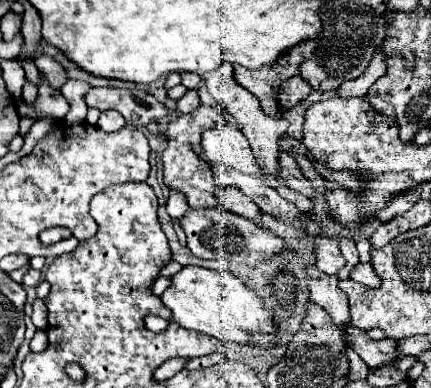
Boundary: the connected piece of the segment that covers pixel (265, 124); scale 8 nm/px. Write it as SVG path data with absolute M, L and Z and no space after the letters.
M220 64L214 72L208 72L208 74L202 74L202 78L206 80L206 86L210 90L210 94L228 110L228 114L238 122L242 134L248 138L250 146L252 146L252 154L254 158L258 160L258 164L272 176L278 174L278 164L276 164L276 158L278 158L278 138L282 138L288 130L288 120L274 120L270 116L266 116L258 104L258 100L246 92L236 80L234 80L234 74L232 74L232 66L230 64Z

